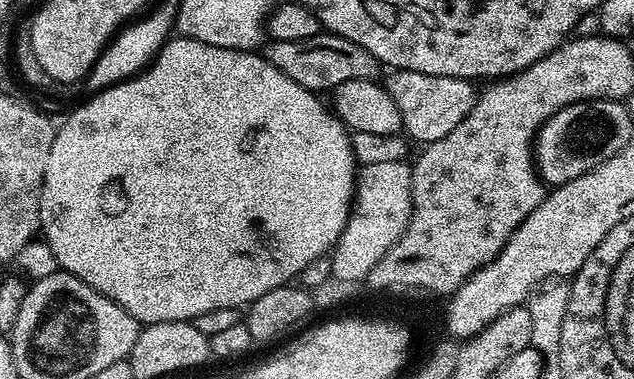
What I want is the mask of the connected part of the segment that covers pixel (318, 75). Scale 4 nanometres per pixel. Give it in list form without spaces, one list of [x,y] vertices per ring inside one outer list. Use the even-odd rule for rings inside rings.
[[[331,33],[306,37],[306,41],[272,41],[263,48],[262,54],[270,65],[274,65],[274,69],[282,69],[290,81],[298,81],[302,89],[317,93],[330,93],[342,85],[342,81],[376,79],[378,75],[376,59],[366,53],[362,45],[354,45],[354,41],[346,41],[346,37]]]

